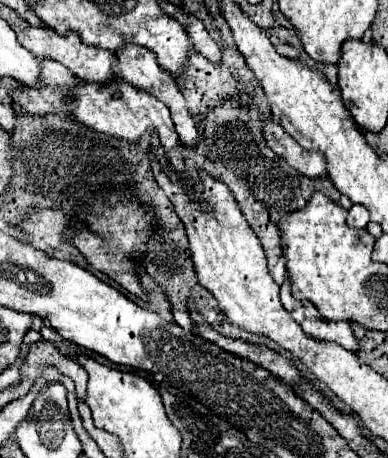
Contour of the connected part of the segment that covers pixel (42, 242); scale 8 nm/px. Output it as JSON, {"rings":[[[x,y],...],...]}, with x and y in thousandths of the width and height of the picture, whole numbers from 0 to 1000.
{"rings":[[[85,454],[75,472],[44,489],[44,498],[59,507],[59,528],[75,528],[85,541],[116,550],[126,563],[162,563],[204,576],[209,585],[235,590],[214,555],[188,541],[183,533],[162,528],[162,502],[178,485],[178,472],[147,459],[121,454]]]}

